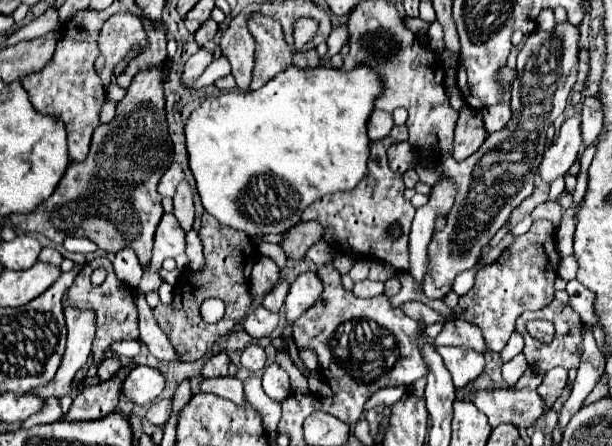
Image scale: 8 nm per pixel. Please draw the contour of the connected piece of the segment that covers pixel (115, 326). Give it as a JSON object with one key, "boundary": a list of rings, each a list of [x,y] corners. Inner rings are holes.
{"boundary":[[[95,257],[93,261],[83,265],[83,269],[75,277],[73,285],[63,295],[63,309],[67,309],[67,307],[95,311],[95,339],[93,339],[93,349],[91,349],[95,363],[101,363],[103,353],[111,343],[115,343],[115,341],[131,341],[131,339],[139,337],[137,305],[135,305],[133,289],[129,285],[125,285],[121,279],[117,279],[117,275],[113,271],[113,265],[111,265],[111,261],[107,257]],[[97,267],[103,267],[107,271],[107,279],[99,287],[95,287],[91,283],[91,271],[97,269]]]}

